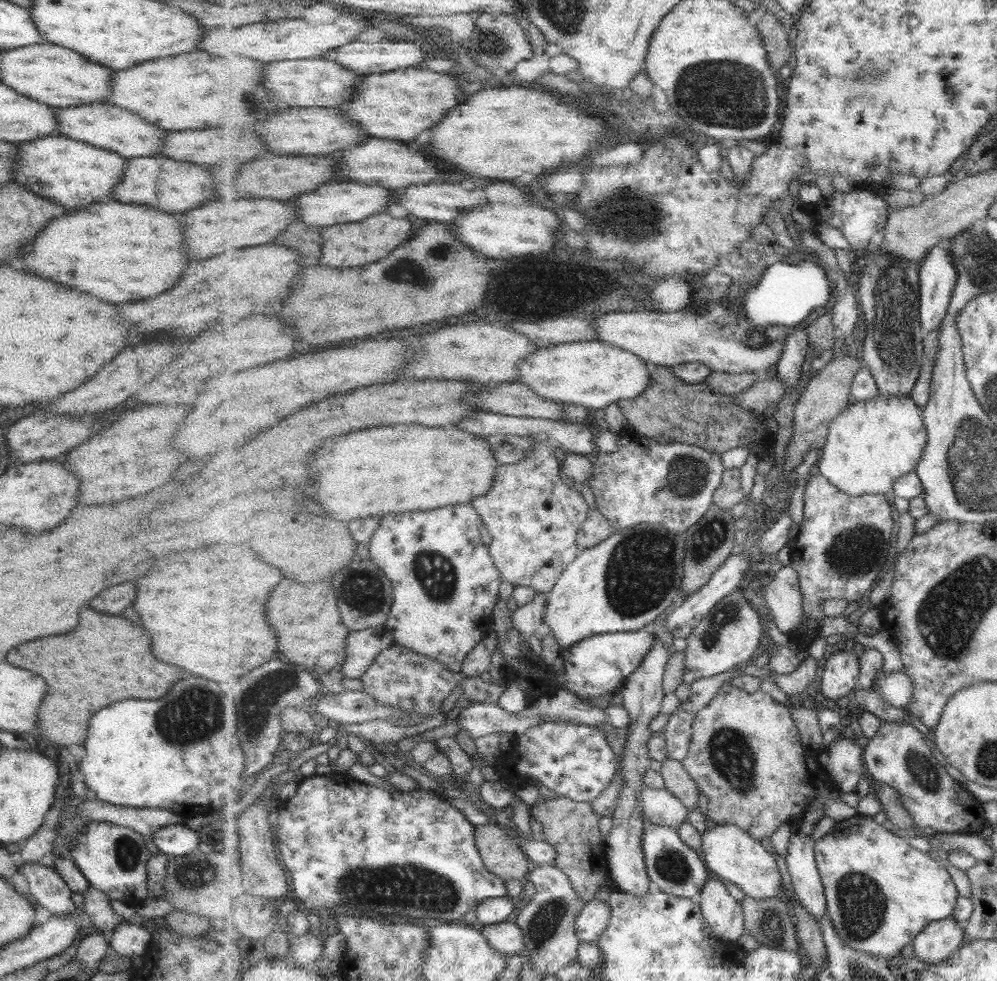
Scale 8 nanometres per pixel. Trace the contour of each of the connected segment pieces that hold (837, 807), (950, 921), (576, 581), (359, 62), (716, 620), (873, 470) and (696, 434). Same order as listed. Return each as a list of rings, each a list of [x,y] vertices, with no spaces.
[[[730,682],[725,683],[717,696],[697,712],[693,721],[690,751],[682,763],[698,784],[698,789],[709,801],[708,816],[716,825],[736,824],[751,836],[767,841],[769,836],[785,822],[796,826],[799,818],[811,808],[813,802],[822,802],[824,812],[836,822],[850,819],[859,814],[856,807],[848,806],[839,798],[839,790],[817,782],[817,762],[811,760],[811,754],[805,750],[800,732],[789,709],[773,700],[773,696],[760,690],[754,693],[737,688]]]
[[[952,916],[929,923],[913,941],[916,958],[937,965],[950,959],[968,941],[964,925]]]
[[[644,523],[629,529],[614,532],[611,537],[593,548],[581,549],[574,562],[563,571],[563,574],[559,577],[558,583],[555,585],[555,588],[553,588],[553,591],[546,594],[548,604],[546,607],[546,614],[544,615],[544,622],[548,625],[548,628],[552,630],[552,633],[556,636],[559,644],[565,650],[593,635],[633,632],[641,630],[643,627],[651,626],[653,620],[657,620],[657,616],[661,616],[661,614],[663,614],[663,612],[665,612],[665,610],[673,604],[673,601],[675,601],[682,593],[683,577],[685,574],[685,553],[687,552],[686,548],[686,534],[673,534],[671,531],[667,531],[663,525]]]
[[[404,40],[377,43],[356,41],[330,52],[333,56],[324,54],[320,58],[338,62],[363,75],[407,69],[427,61],[427,54],[419,44]]]
[[[743,586],[735,593],[723,598],[686,638],[685,670],[683,679],[689,685],[697,679],[709,678],[731,670],[737,664],[749,663],[763,636],[763,618],[745,598]]]
[[[880,392],[875,398],[856,402],[854,400],[837,416],[830,426],[826,445],[819,453],[817,471],[831,484],[851,496],[893,494],[893,486],[901,477],[916,472],[925,447],[927,427],[923,422],[923,407],[917,406],[910,396],[896,396]]]
[[[651,364],[650,375],[650,387],[644,394],[631,401],[617,402],[635,432],[662,442],[694,444],[719,455],[748,446],[750,454],[764,459],[774,446],[775,436],[767,430],[761,416],[738,405],[734,395],[713,392],[705,383],[681,380],[667,366]]]

